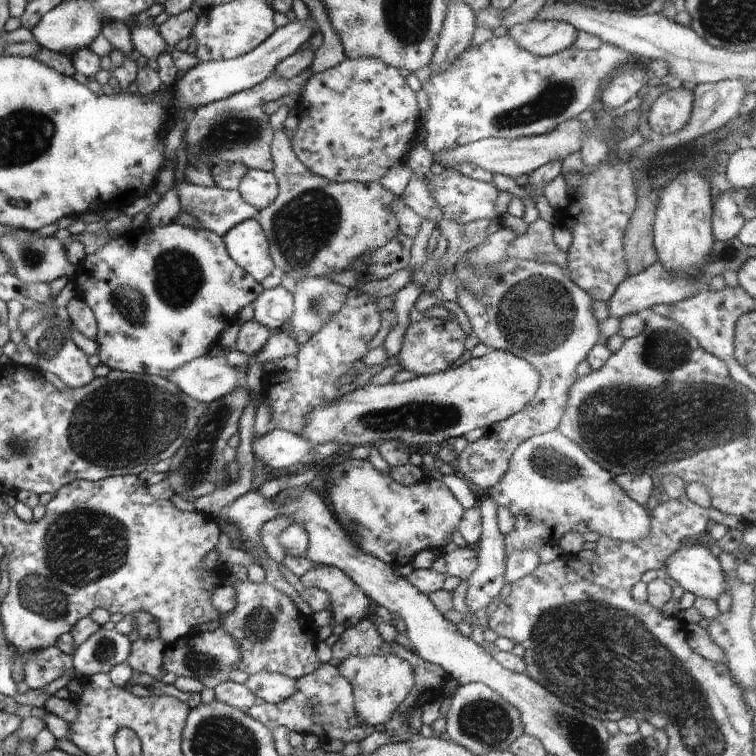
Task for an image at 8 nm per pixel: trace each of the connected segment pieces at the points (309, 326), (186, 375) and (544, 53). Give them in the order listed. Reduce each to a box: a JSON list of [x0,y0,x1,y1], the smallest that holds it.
[[293,276,348,336],[168,355,245,403],[507,19,578,57]]

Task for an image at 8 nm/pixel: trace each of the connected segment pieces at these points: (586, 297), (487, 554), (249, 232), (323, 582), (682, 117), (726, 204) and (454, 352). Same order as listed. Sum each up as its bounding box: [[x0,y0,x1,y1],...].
[[457,259,599,488],[465,498,505,614],[223,218,276,283],[301,565,372,628],[647,85,693,137],[711,189,745,241],[397,316,466,377]]

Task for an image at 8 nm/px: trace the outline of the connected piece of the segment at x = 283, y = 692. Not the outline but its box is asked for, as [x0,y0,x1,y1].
[245,671,296,703]

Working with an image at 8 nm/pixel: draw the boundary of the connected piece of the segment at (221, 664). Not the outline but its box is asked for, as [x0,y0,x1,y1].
[162,625,241,689]

